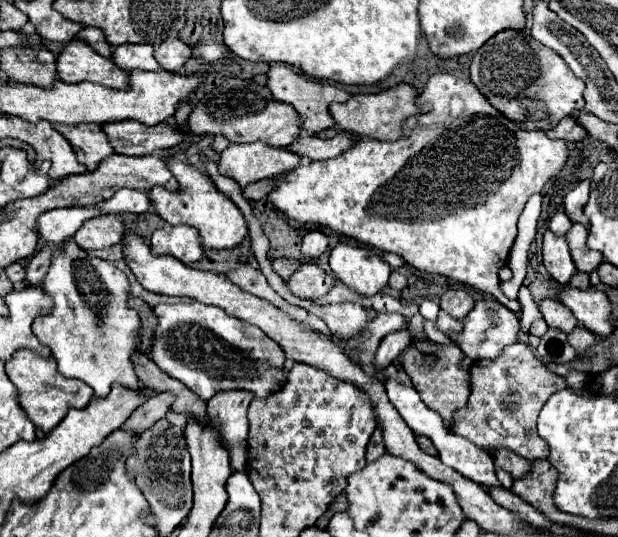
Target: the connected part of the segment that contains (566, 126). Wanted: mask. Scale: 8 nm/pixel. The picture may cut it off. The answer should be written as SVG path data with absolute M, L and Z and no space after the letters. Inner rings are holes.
M568 117L568 119L562 119L554 129L548 129L546 135L552 137L552 139L564 139L564 141L574 141L576 139L576 141L580 141L582 127L574 121L574 117ZM576 133L580 133L580 135L576 135Z

